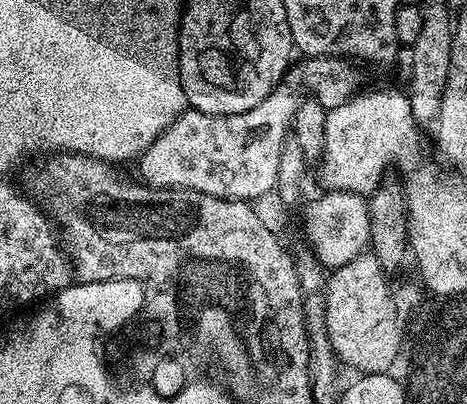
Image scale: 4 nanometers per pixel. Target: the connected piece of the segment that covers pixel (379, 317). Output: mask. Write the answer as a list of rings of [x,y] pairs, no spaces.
[[[364,252],[349,260],[349,264],[334,271],[331,283],[327,286],[327,338],[334,357],[360,375],[385,374],[392,368],[395,357],[399,354],[399,345],[403,342],[403,330],[399,327],[401,312],[393,306],[393,282],[390,282],[388,271],[377,260],[377,256]]]

